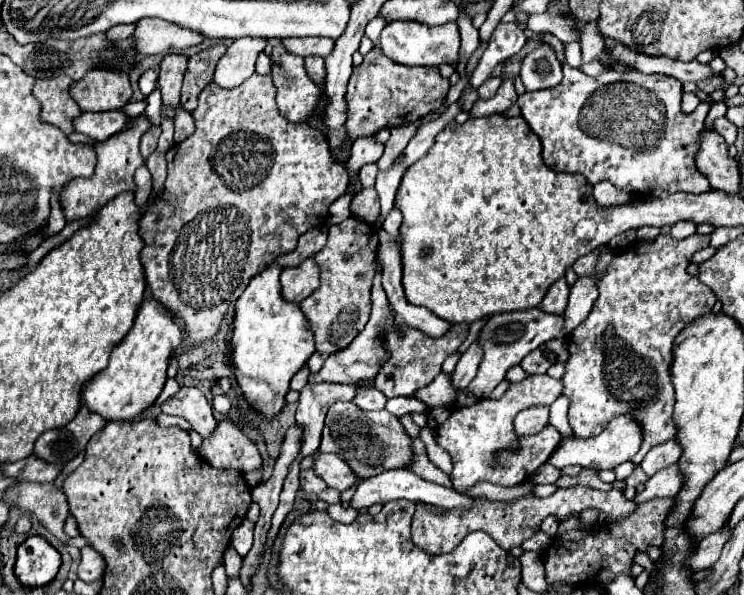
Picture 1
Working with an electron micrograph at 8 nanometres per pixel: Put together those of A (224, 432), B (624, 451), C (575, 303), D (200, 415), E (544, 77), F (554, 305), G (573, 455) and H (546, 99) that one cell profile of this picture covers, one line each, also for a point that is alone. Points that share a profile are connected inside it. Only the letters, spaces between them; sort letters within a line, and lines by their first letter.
A
B G
C
D
E
F
H

